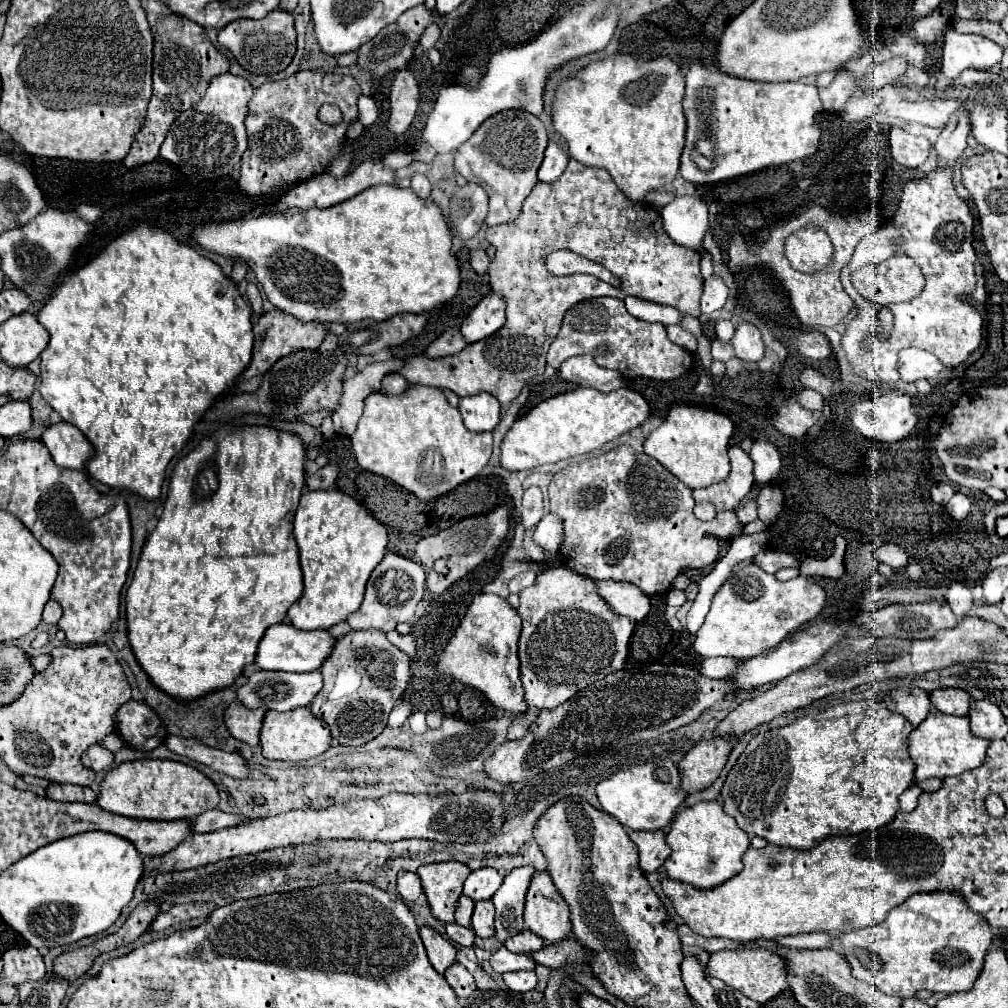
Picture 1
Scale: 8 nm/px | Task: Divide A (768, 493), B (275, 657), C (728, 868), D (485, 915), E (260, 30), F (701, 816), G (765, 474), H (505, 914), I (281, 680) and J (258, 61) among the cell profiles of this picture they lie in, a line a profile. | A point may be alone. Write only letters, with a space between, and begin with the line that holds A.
A
B
C F
D
E J
G
H
I

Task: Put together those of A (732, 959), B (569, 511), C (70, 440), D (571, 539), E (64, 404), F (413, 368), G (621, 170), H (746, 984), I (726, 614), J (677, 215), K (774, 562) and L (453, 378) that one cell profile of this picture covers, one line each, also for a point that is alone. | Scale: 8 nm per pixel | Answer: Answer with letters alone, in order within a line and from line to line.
A H
B D
C
E
F L
G
I
J
K

